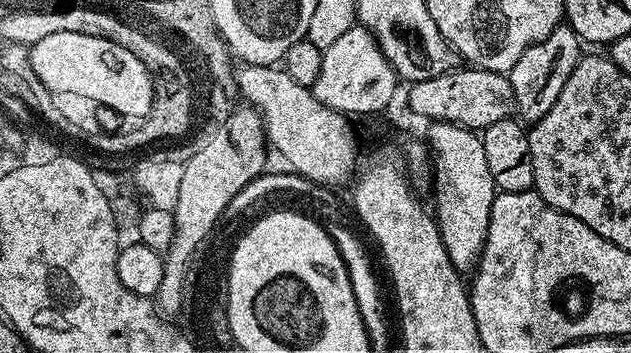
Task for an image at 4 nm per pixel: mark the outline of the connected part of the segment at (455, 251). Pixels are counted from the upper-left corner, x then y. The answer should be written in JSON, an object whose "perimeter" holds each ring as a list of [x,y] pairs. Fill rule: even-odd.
{"perimeter":[[[432,122],[426,128],[425,142],[433,159],[433,178],[435,174],[433,214],[439,223],[439,235],[455,269],[471,272],[487,239],[491,205],[497,193],[489,164],[485,164],[483,140],[476,131],[452,122]]]}

